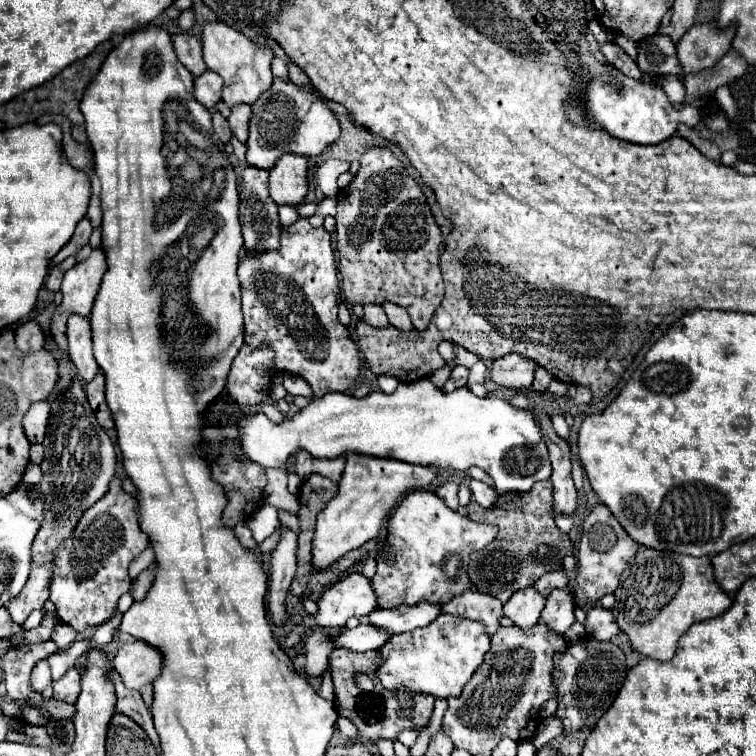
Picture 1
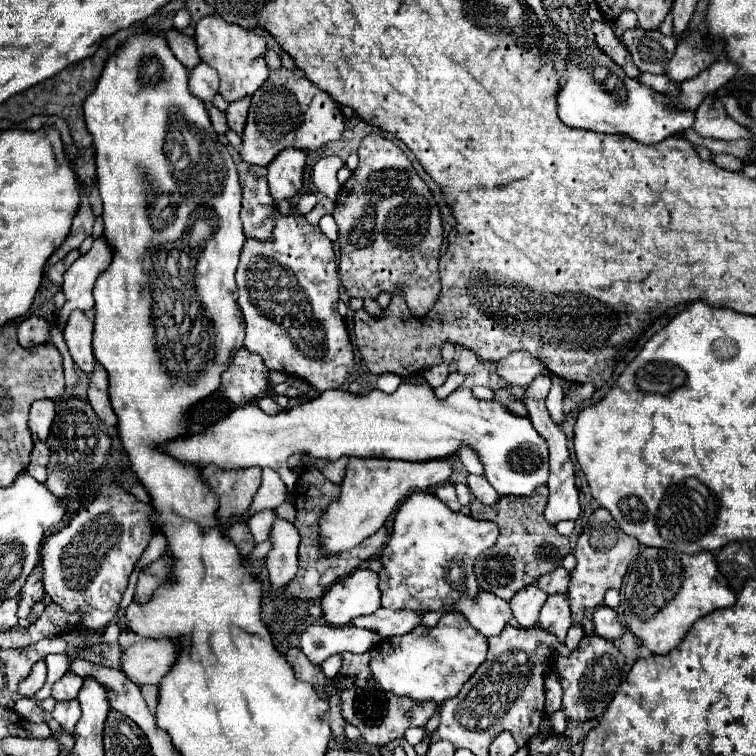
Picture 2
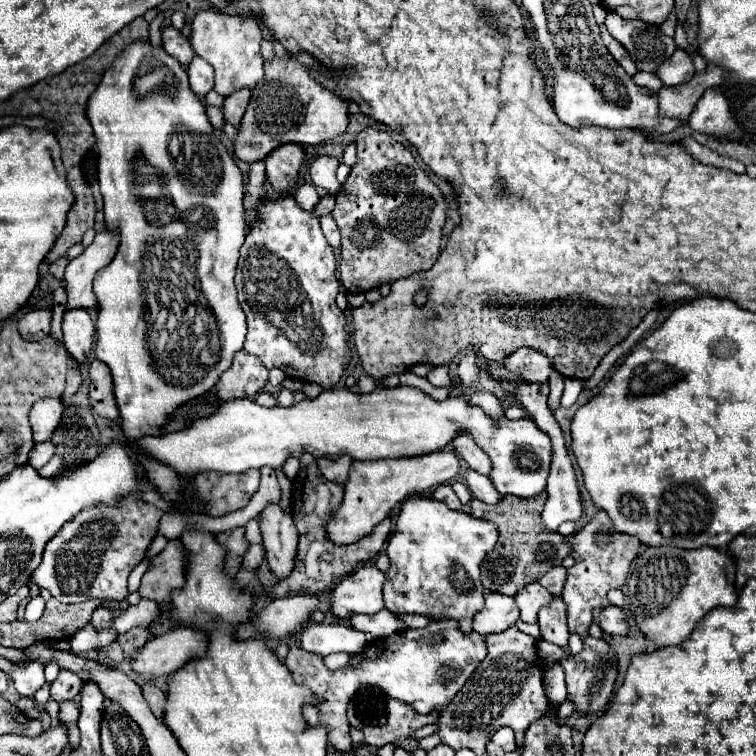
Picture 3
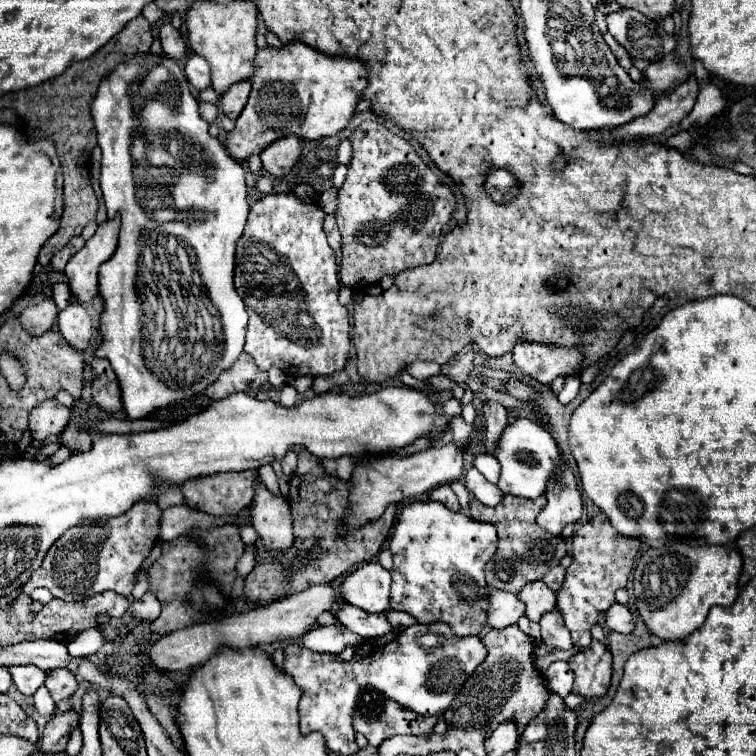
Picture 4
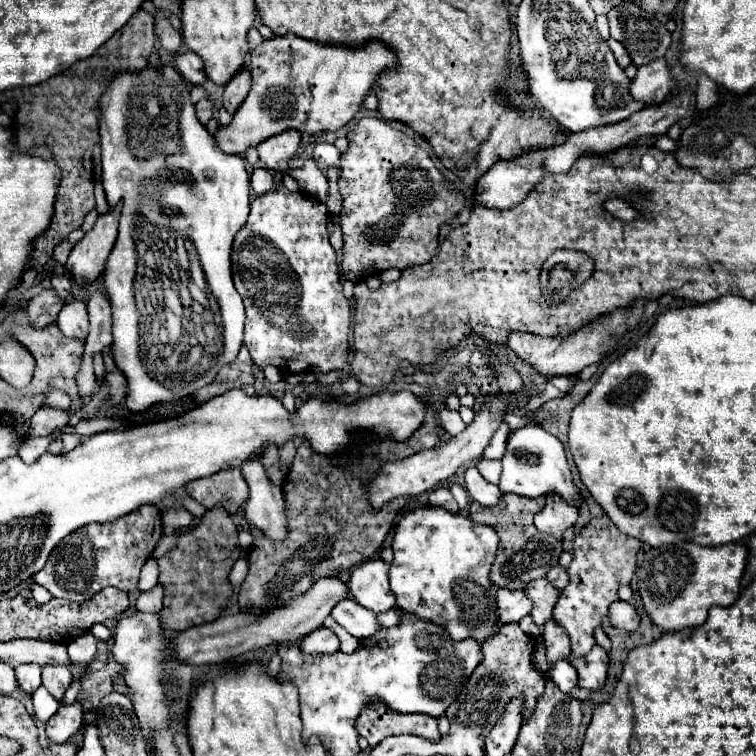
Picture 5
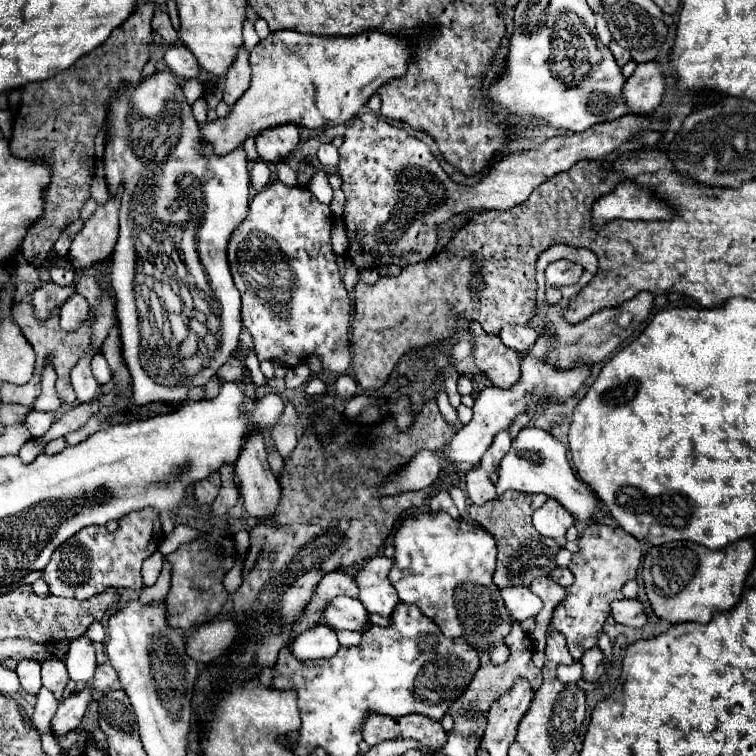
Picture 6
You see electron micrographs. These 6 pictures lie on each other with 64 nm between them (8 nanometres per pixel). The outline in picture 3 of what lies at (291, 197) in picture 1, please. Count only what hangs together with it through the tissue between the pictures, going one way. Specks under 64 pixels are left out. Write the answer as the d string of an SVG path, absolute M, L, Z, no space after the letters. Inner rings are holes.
M282 144L264 158L266 178L274 186L276 194L282 194L296 184L302 158L304 158L304 150L300 144Z

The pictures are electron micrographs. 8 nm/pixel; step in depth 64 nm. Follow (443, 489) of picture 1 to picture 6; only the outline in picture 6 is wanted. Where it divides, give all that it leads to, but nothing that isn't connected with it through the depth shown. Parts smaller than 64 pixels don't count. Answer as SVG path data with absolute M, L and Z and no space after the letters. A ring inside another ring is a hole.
M440 490L440 492L436 492L436 494L430 498L430 510L432 510L432 512L446 512L446 514L450 514L454 520L460 518L460 514L458 514L458 510L456 510L456 506L454 506L448 490Z

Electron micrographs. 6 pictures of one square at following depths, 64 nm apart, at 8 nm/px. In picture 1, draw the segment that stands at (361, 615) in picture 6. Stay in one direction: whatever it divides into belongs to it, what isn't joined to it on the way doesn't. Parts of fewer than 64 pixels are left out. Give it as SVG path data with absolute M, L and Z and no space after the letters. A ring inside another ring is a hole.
M420 602L416 606L400 606L400 608L376 608L370 614L370 624L376 628L384 628L390 634L410 632L420 626L428 626L440 614L440 606Z

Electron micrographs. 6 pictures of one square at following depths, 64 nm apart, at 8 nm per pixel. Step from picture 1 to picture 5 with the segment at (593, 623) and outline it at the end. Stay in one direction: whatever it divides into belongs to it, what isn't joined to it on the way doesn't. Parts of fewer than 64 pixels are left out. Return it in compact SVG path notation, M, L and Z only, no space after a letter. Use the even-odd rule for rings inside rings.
M622 600L612 602L608 616L616 628L626 632L634 632L640 626L640 614L636 606L632 606L630 602L622 602Z

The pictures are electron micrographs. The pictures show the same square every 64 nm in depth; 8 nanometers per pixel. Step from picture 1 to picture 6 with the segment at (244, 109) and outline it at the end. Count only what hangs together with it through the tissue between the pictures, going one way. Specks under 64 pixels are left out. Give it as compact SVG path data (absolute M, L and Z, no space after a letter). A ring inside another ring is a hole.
M242 46L236 60L232 62L232 66L226 72L224 102L228 106L232 106L250 86L250 62L248 62L248 58L250 58L250 54L248 54L246 46Z

